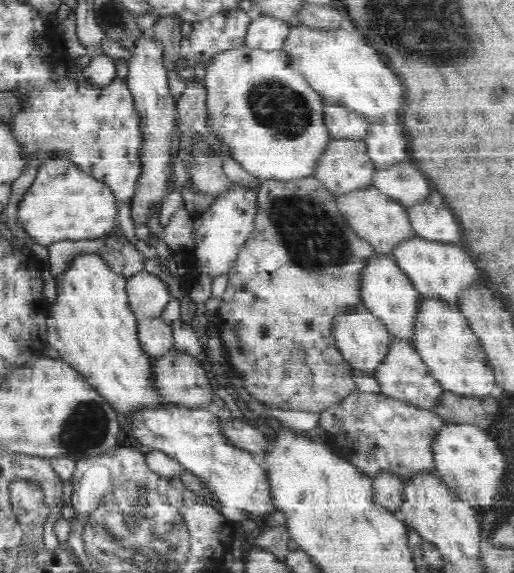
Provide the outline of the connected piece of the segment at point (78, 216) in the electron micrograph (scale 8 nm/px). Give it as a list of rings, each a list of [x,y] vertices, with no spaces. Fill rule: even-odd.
[[[46,151],[37,176],[19,205],[23,229],[40,245],[49,246],[64,239],[94,239],[118,227],[117,196],[101,180],[82,171],[66,151]]]

